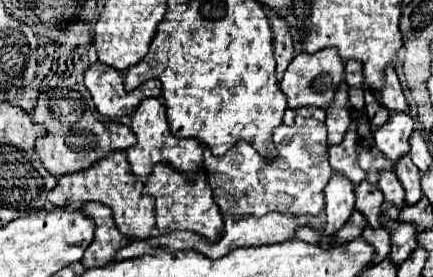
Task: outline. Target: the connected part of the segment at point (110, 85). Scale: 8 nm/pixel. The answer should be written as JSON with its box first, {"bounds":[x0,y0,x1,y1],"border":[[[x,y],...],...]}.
{"bounds":[85,64,161,116],"border":[[[91,64],[85,70],[85,86],[95,102],[95,108],[101,116],[123,116],[131,114],[137,104],[147,96],[161,96],[161,82],[157,78],[145,80],[135,90],[127,92],[123,88],[123,76],[107,64]]]}

